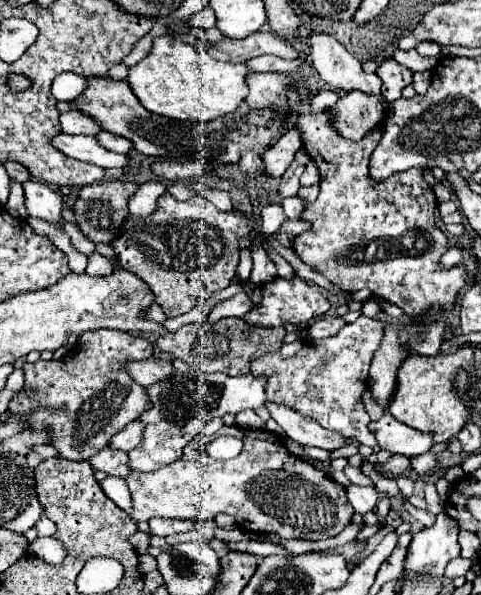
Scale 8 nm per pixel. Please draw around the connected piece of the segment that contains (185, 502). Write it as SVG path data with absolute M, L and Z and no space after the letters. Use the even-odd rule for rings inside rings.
M222 426L218 434L212 436L196 435L184 448L180 460L162 466L154 472L130 472L126 478L126 484L130 488L134 508L132 518L136 522L150 520L154 516L158 518L176 518L176 520L196 520L196 522L208 522L214 520L216 514L224 512L230 514L238 528L254 534L278 534L280 538L332 538L340 534L354 516L354 508L348 504L346 488L338 482L334 482L330 476L326 476L322 470L314 468L310 462L304 462L298 456L292 456L282 438L268 432L268 430L244 430L238 426ZM218 436L236 436L244 442L242 452L232 460L212 460L202 452L206 444L210 444Z

